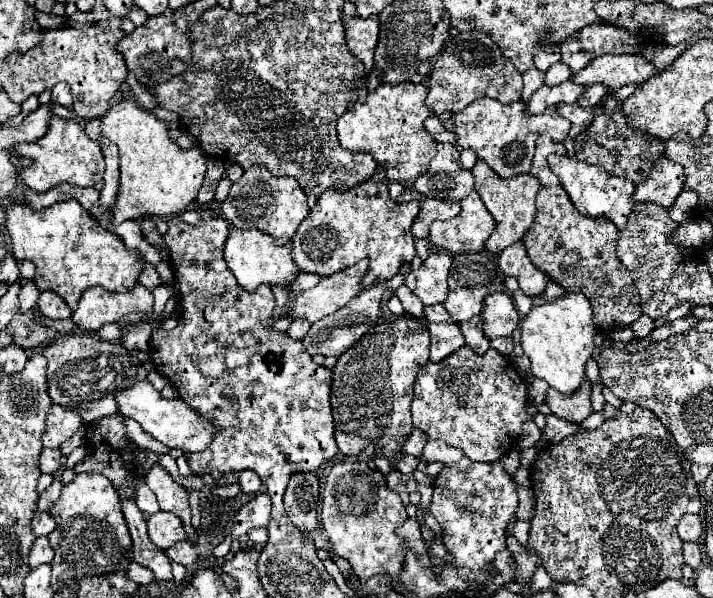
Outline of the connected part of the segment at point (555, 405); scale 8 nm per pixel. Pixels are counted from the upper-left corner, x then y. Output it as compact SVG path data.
M582 380L580 388L572 394L562 394L550 388L546 394L546 404L558 418L564 418L568 422L582 422L592 414L590 392L592 392L590 380Z

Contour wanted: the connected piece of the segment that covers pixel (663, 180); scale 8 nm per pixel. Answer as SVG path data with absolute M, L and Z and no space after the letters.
M660 156L644 182L636 186L634 200L636 202L654 202L664 208L670 208L678 194L684 188L684 168L674 160Z

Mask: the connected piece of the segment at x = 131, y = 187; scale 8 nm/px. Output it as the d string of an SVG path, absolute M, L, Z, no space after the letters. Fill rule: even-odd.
M122 98L118 104L110 106L102 118L102 134L114 142L120 152L120 194L112 212L114 224L144 216L178 214L192 204L202 186L208 158L200 146L182 150L170 138L168 124L130 98Z

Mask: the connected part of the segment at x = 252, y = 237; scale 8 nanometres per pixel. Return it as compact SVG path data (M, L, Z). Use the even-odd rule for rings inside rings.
M232 228L228 234L228 240L224 244L224 260L230 268L230 272L236 276L238 284L244 290L252 292L260 284L274 286L274 284L290 284L296 280L300 268L294 264L290 250L292 250L292 244L278 246L274 242L274 238L262 230L236 230L236 228Z

